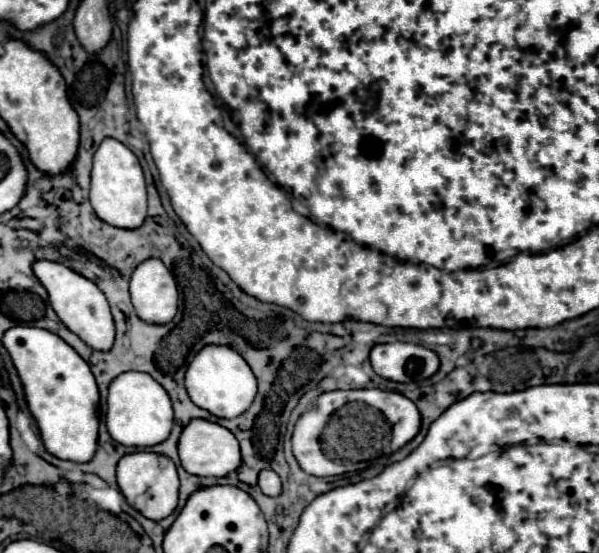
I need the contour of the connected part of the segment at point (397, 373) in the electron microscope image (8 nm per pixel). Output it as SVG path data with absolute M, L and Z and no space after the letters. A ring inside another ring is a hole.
M408 342L376 344L370 352L370 362L378 376L394 382L430 378L440 366L436 352Z

